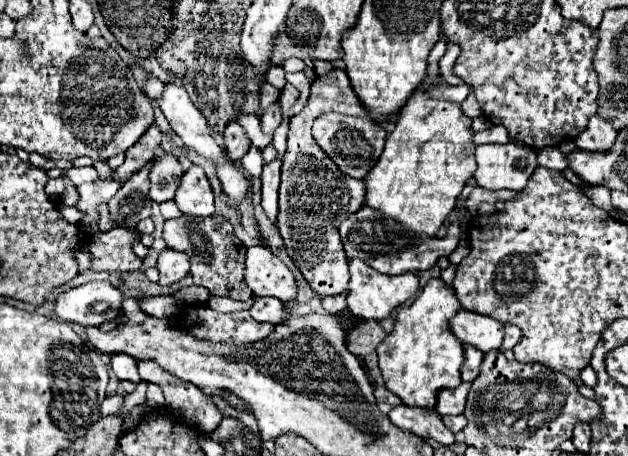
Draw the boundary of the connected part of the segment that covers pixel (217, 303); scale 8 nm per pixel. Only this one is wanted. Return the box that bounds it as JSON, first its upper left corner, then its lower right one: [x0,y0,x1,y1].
[206,296,252,312]

